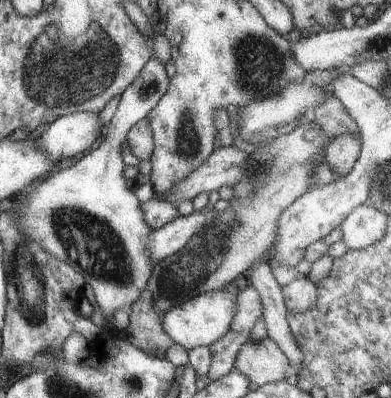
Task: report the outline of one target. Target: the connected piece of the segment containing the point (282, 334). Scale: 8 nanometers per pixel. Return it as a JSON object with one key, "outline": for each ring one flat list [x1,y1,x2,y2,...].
{"outline":[[261,259,253,263,250,268,251,283,261,297,263,303,263,315,268,337,275,341,288,356,292,372,298,374,301,371,301,363,304,360,304,352,299,349,295,337,287,321,287,312,290,306,284,300,282,287,279,285,268,260]]}

